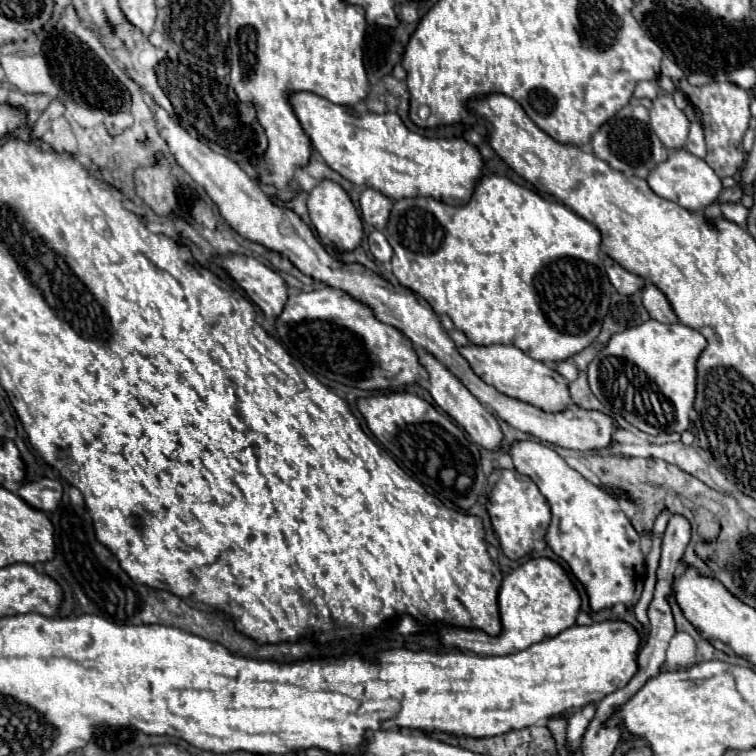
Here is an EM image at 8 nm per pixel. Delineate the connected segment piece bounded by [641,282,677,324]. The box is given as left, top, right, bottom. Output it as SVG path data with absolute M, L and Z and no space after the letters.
M647 282L643 286L641 294L643 294L643 306L645 306L645 310L649 312L651 318L655 318L663 324L675 324L677 322L677 316L675 316L671 304L667 302L667 298L663 296L663 292L657 286Z

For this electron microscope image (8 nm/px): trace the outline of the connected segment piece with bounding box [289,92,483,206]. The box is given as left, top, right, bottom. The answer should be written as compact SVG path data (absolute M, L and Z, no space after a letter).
M293 92L289 104L315 152L319 152L331 170L339 172L353 184L377 188L393 200L433 196L445 204L461 206L469 202L473 184L483 168L483 160L477 148L467 144L463 138L427 138L409 130L393 112L361 114L311 92Z

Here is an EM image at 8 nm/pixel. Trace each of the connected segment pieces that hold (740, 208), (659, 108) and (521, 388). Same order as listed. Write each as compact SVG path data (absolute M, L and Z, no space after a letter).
M723 202L721 204L721 212L725 218L733 220L739 226L745 226L745 216L747 216L747 208L739 202Z
M659 94L653 100L649 116L651 116L651 128L655 130L659 140L667 146L667 150L683 148L689 134L689 120L675 106L671 96Z
M467 344L457 348L459 354L469 362L471 370L489 386L497 388L501 394L523 400L535 408L541 408L543 412L559 412L565 410L571 404L571 396L567 390L567 382L563 376L559 376L551 366L545 366L545 362L533 360L525 352L521 352L515 346L503 346L503 344L493 344L493 346L477 346L477 344Z

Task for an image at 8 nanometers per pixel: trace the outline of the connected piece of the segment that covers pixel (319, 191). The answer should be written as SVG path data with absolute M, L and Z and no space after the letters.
M323 180L317 188L313 188L307 198L307 208L309 208L309 218L317 230L317 236L325 246L331 246L331 248L337 248L343 252L351 252L353 248L357 248L361 244L361 238L363 238L361 218L353 206L353 202L349 200L347 192L337 182Z

